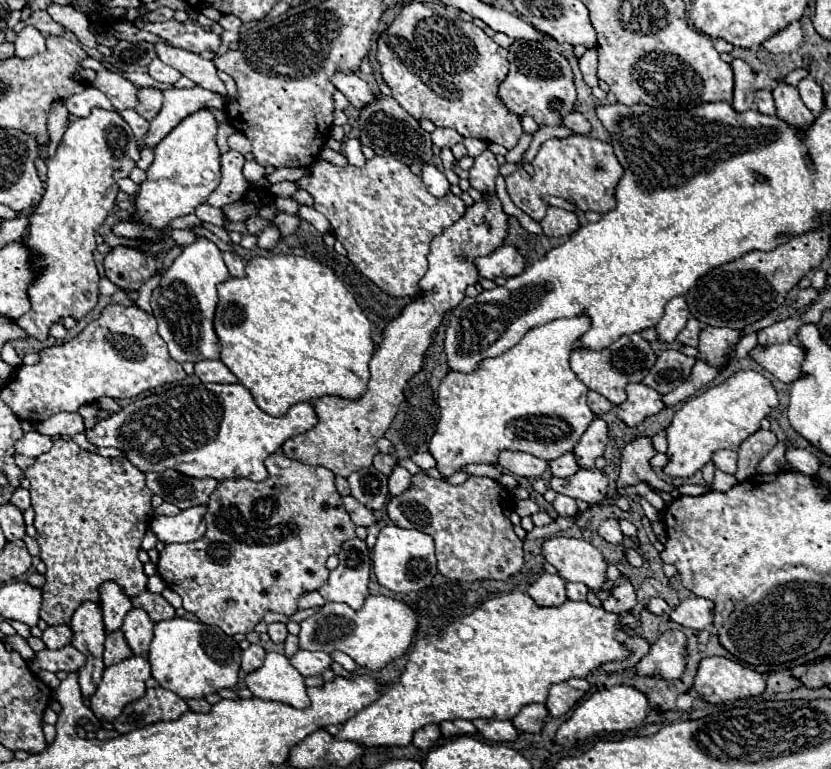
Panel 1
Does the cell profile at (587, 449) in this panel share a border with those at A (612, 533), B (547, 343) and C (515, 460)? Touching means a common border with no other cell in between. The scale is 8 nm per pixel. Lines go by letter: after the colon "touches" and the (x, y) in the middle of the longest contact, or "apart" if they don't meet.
A: apart
B: touches (583, 434)
C: apart

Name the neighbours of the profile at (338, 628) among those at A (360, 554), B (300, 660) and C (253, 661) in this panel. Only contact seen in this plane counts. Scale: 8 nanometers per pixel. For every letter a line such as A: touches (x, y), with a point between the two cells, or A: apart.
A: touches (348, 604)
B: touches (314, 650)
C: apart

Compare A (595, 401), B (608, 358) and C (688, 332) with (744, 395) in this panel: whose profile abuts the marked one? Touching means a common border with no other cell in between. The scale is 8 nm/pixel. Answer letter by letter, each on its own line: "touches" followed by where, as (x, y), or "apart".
A: apart
B: apart
C: apart

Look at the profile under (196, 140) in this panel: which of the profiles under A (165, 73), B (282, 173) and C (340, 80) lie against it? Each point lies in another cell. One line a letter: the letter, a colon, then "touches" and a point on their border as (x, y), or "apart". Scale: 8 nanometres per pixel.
A: apart
B: apart
C: apart

